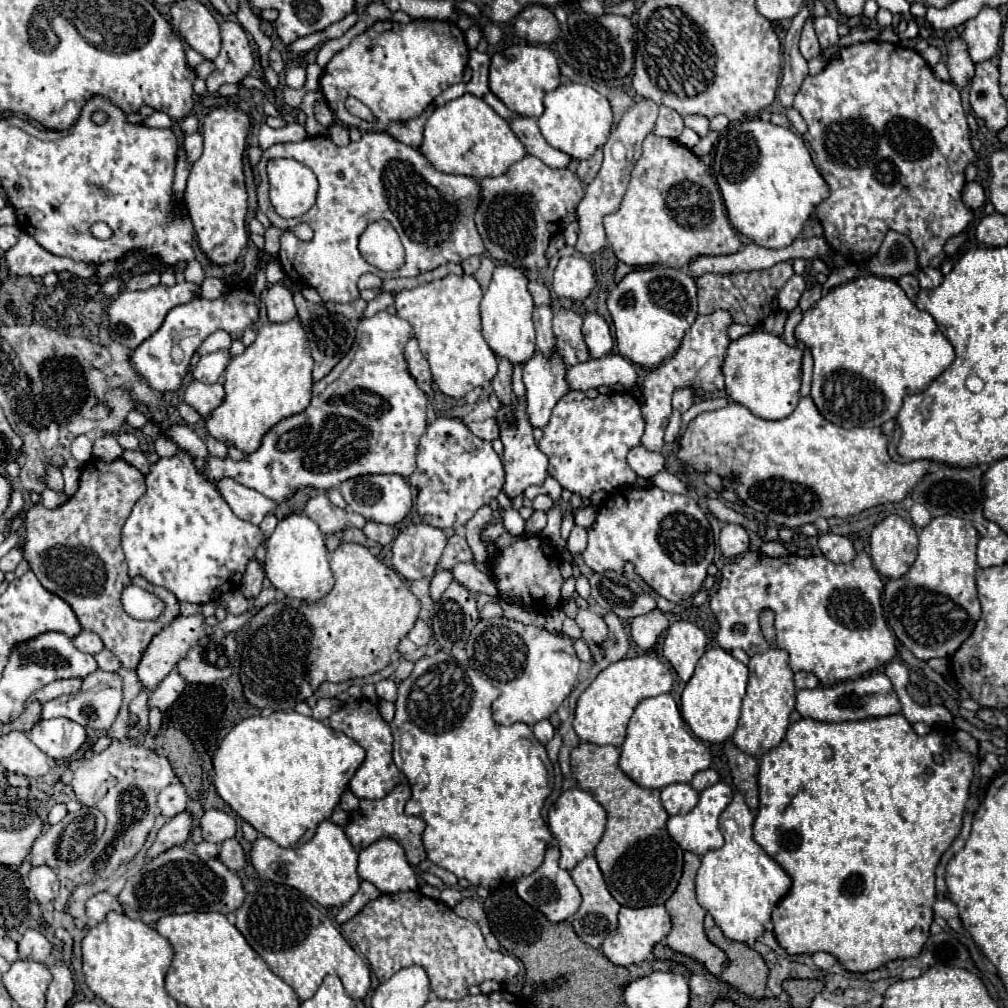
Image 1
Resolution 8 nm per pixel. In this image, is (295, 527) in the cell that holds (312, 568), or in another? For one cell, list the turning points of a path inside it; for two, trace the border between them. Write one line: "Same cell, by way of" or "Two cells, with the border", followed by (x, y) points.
Same cell, by way of (305, 547)

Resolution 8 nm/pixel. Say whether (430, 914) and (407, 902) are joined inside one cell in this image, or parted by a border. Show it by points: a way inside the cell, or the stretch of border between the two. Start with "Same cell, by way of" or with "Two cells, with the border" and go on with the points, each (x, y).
Same cell, by way of (422, 904)

